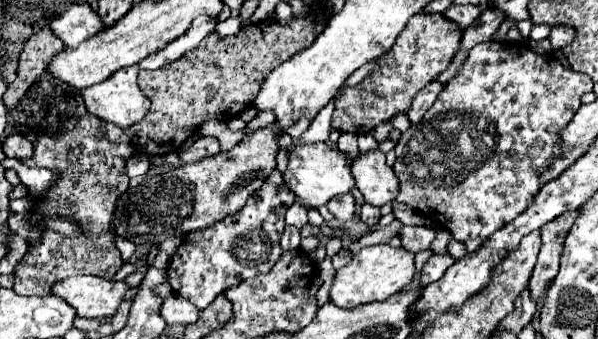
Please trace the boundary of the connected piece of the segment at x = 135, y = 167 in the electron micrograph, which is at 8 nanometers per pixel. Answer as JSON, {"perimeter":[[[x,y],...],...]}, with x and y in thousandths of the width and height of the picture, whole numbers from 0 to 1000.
{"perimeter":[[[219,463],[219,475],[212,475],[212,516],[222,528],[222,522],[232,522],[232,516],[242,516],[246,499],[249,499],[249,463]]]}

